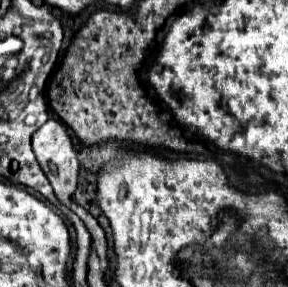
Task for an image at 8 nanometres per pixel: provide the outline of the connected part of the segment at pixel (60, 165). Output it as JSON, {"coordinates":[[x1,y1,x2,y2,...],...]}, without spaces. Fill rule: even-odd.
{"coordinates":[[49,118,49,120,33,134,33,152,35,152,35,156,37,156,37,162,39,162,41,168,43,168,45,176,49,178,49,182,51,182,51,186,53,186,53,190,55,190,57,200,59,200,63,206,67,206,69,210,73,210,73,212,85,222,85,226,87,226,91,232,97,230,97,226,99,226,97,220,95,220,87,210,83,210,79,204,75,204,75,200,73,200,73,192,75,192,75,188,77,188,79,160,77,160,77,152,75,152,75,148,73,148,73,140,71,140,71,136,69,136,65,124,63,124,61,120,57,120,57,118]]}

